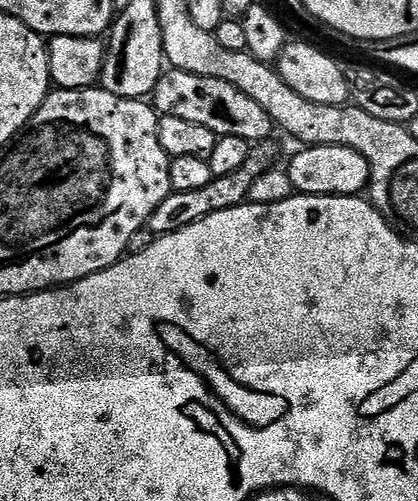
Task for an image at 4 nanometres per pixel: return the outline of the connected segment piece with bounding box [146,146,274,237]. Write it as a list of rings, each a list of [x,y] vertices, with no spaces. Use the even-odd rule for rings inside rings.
[[[264,146],[253,147],[251,154],[246,158],[246,163],[239,170],[234,170],[234,174],[217,176],[210,182],[210,186],[201,186],[198,190],[186,190],[185,192],[172,192],[150,214],[146,227],[158,236],[174,234],[178,230],[186,230],[194,222],[206,218],[210,214],[218,214],[218,210],[230,210],[237,208],[239,204],[245,203],[248,198],[250,186],[254,186],[254,178],[258,178],[267,168],[273,167],[274,160]]]

